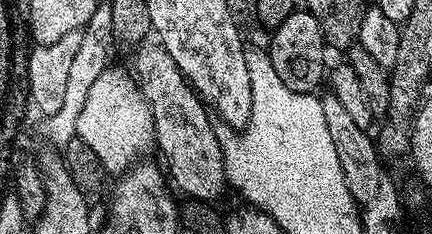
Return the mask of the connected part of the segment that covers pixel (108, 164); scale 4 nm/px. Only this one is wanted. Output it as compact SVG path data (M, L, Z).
M115 68L104 70L88 89L86 104L82 107L82 115L76 120L76 136L98 155L105 170L112 171L116 165L116 157L136 157L154 145L154 126L152 111L148 108L139 88L135 84L124 85L120 89L120 97L116 97Z

